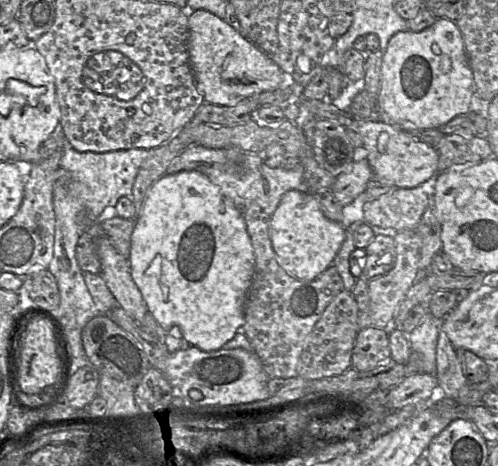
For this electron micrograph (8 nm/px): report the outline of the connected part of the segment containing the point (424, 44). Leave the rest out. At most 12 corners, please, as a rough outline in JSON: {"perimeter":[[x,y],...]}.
{"perimeter":[[457,23],[394,34],[380,111],[403,130],[475,111]]}

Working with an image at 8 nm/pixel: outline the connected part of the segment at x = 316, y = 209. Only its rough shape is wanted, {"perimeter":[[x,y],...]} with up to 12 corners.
{"perimeter":[[286,192],[269,235],[283,269],[312,281],[346,228],[310,192]]}

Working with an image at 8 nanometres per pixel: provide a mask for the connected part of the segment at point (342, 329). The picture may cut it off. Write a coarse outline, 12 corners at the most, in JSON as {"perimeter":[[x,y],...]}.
{"perimeter":[[351,291],[329,303],[304,342],[298,375],[352,368],[359,310]]}

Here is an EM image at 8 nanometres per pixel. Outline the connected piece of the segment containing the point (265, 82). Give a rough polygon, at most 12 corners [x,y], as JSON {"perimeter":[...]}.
{"perimeter":[[188,13],[206,103],[234,106],[296,83],[223,19]]}

